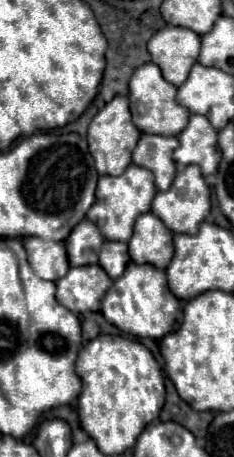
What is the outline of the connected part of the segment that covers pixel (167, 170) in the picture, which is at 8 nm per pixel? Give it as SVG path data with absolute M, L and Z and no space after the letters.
M143 133L133 151L133 163L149 169L155 175L155 185L159 191L167 191L169 183L173 183L173 175L177 173L173 161L175 149L177 149L175 137Z

